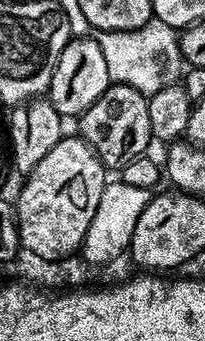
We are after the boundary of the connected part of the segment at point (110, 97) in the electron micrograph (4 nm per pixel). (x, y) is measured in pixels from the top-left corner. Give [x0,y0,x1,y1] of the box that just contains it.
[79,83,151,170]

